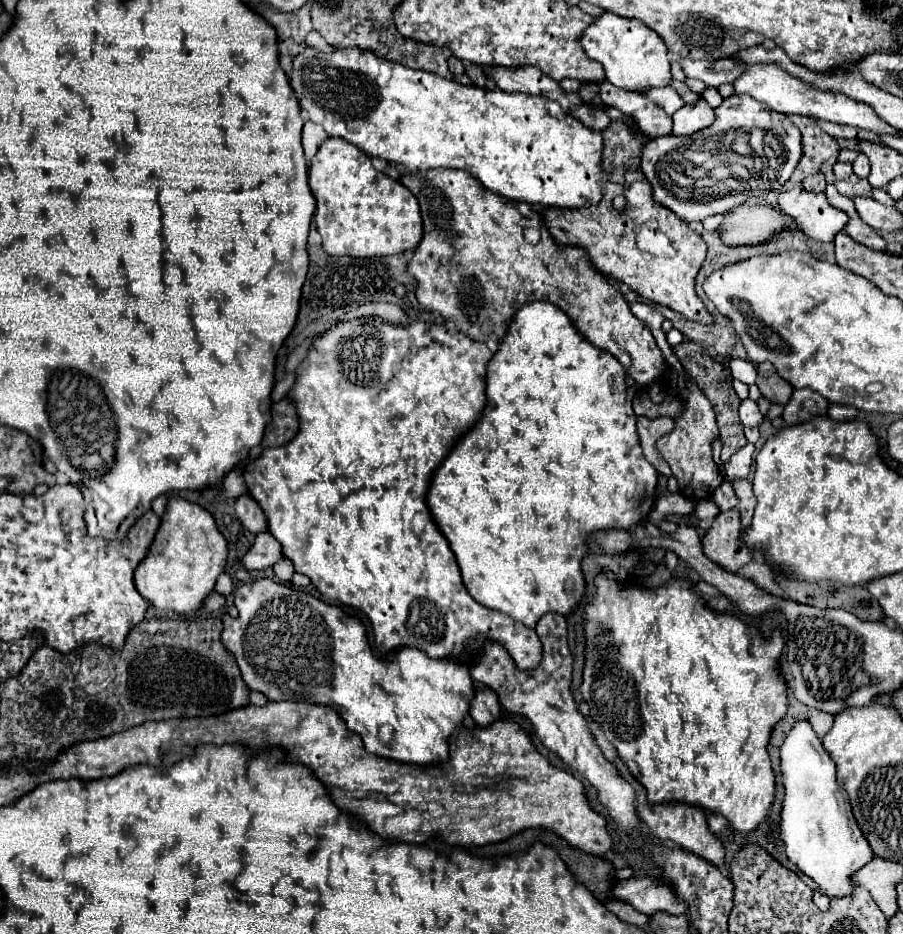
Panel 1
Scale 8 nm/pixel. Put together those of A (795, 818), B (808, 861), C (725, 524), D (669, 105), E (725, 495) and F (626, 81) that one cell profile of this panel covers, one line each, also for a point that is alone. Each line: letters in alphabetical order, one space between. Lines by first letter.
A B
C
D
E
F

